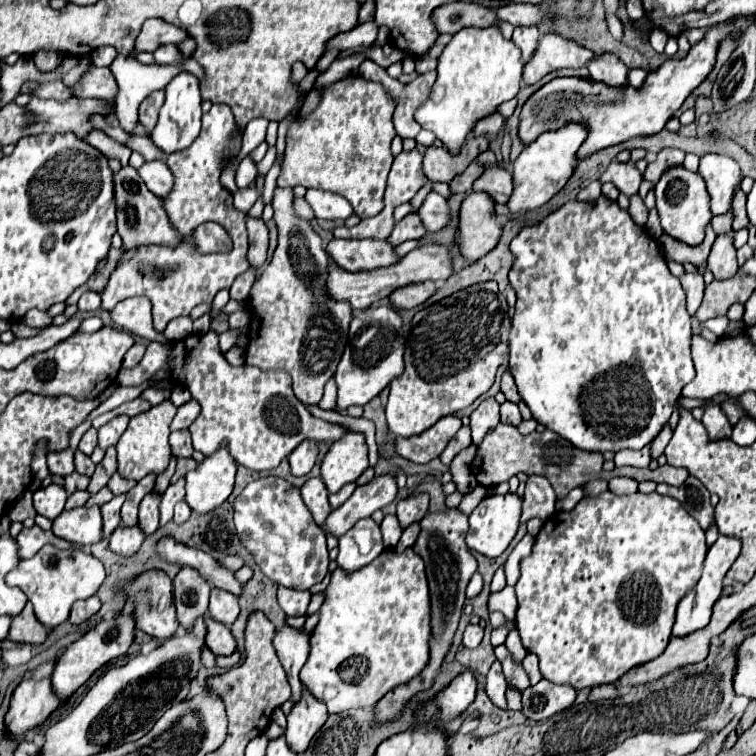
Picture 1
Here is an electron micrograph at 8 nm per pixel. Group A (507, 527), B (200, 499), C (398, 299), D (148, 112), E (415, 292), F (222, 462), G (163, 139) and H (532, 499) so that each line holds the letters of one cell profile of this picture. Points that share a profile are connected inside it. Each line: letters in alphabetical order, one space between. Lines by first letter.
A
B F
C E
D
G
H

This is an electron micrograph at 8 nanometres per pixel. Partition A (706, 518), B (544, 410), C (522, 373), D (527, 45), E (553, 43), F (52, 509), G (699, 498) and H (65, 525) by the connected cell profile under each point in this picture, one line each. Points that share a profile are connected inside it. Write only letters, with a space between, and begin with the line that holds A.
A G
B C
D
E
F
H

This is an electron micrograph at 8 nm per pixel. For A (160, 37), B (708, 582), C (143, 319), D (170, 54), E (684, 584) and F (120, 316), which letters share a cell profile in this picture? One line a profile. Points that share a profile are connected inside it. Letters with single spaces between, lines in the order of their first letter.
A
B
C F
D
E

